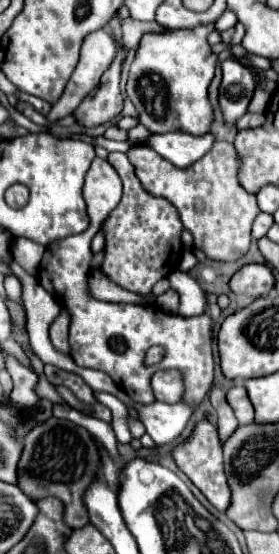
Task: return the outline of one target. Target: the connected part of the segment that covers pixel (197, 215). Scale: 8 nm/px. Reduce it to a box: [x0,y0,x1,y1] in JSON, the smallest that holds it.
[128,141,260,261]

